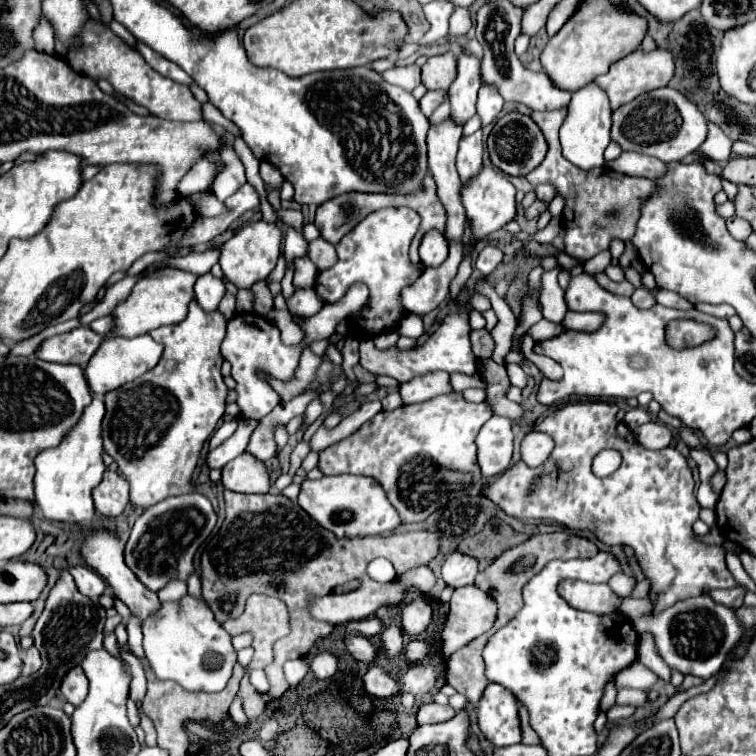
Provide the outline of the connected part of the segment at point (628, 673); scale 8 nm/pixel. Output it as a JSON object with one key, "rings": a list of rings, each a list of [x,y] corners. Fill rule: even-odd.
{"rings":[[[637,661],[637,663],[633,663],[631,667],[623,669],[623,671],[615,677],[615,687],[617,687],[617,691],[623,689],[623,687],[641,689],[641,691],[651,691],[657,681],[659,681],[659,677],[657,677],[651,669],[647,669],[645,665],[641,665],[641,663]]]}

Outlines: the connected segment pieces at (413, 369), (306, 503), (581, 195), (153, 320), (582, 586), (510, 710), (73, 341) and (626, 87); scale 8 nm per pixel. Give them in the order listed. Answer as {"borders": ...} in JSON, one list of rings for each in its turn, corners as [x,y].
{"borders":[[[[451,313],[445,317],[445,321],[441,323],[441,327],[429,337],[429,341],[417,349],[399,350],[396,346],[387,351],[379,351],[373,345],[373,339],[363,339],[361,341],[361,365],[375,373],[375,375],[387,375],[397,379],[397,381],[409,381],[417,375],[423,375],[427,371],[447,371],[447,373],[475,373],[477,371],[477,359],[471,351],[471,343],[469,343],[469,319],[467,313]]],[[[333,475],[321,477],[317,481],[305,479],[299,493],[299,505],[313,517],[323,529],[335,533],[339,539],[367,537],[367,535],[383,535],[395,531],[401,521],[395,507],[387,501],[383,487],[371,477],[359,475]]],[[[567,109],[531,113],[531,119],[539,125],[539,129],[545,135],[549,151],[547,151],[545,161],[527,175],[527,181],[531,185],[553,183],[557,187],[557,191],[567,201],[563,209],[563,223],[567,227],[565,253],[577,259],[591,259],[599,251],[605,251],[613,237],[619,237],[623,241],[633,237],[635,225],[639,221],[639,205],[643,205],[643,201],[647,201],[647,197],[655,193],[659,185],[655,185],[655,181],[645,179],[645,177],[627,177],[607,166],[597,167],[585,173],[577,169],[575,165],[571,165],[561,155],[561,145],[557,137],[559,127],[563,125],[563,117],[567,117]]],[[[157,269],[151,271],[147,277],[143,277],[131,291],[129,299],[119,303],[113,311],[115,317],[115,331],[109,335],[123,335],[123,337],[135,337],[141,333],[149,333],[163,325],[175,325],[187,317],[189,303],[193,297],[193,285],[199,279],[199,275],[181,271],[181,269]]],[[[561,581],[559,595],[575,609],[591,613],[617,611],[621,599],[609,589],[609,585],[593,585],[583,581]]],[[[489,683],[479,707],[479,729],[495,747],[507,747],[521,743],[521,721],[519,701],[503,685]]],[[[89,327],[73,329],[65,335],[55,335],[43,341],[43,345],[37,351],[37,357],[43,361],[53,363],[73,363],[79,367],[85,367],[97,347],[101,345],[101,337],[93,333]]],[[[637,49],[637,51],[629,53],[629,57],[623,57],[617,63],[613,63],[607,75],[601,75],[601,77],[595,79],[595,85],[605,89],[607,97],[611,101],[611,109],[615,111],[621,105],[633,101],[635,97],[639,97],[639,95],[643,95],[647,91],[665,87],[669,83],[669,79],[673,77],[673,71],[675,71],[673,57],[671,57],[671,53],[667,49],[655,49],[651,53],[643,53],[641,49]]]]}

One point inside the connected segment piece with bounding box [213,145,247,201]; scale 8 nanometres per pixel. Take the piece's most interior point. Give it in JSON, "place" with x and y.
{"place":[233,177]}

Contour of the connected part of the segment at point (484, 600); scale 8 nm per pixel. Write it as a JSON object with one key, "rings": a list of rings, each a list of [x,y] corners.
{"rings":[[[475,585],[459,587],[453,591],[449,615],[443,629],[443,655],[449,659],[457,649],[487,633],[497,617],[497,605],[491,595]]]}

